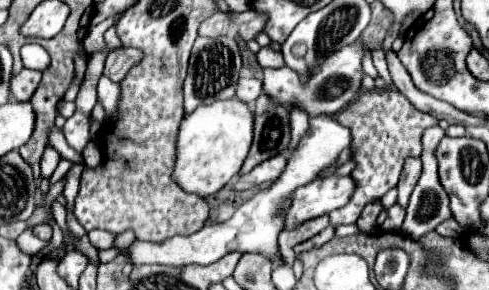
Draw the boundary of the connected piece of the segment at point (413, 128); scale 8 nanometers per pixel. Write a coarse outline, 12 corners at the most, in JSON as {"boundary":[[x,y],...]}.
{"boundary":[[395,88],[361,92],[335,114],[353,132],[355,192],[329,214],[355,224],[397,186],[439,120]]}

